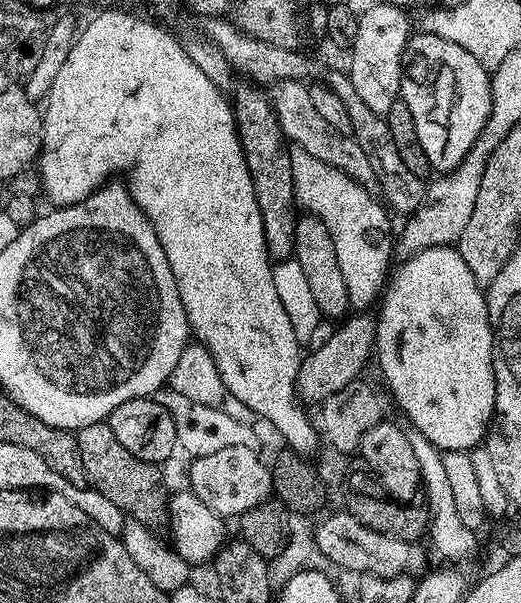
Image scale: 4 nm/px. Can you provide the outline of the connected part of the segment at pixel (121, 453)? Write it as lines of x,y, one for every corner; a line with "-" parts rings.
97,421
88,427
77,430
80,459
84,459
84,475
86,485
100,491
107,499
116,503
123,514
133,520
151,527
163,524
164,514
168,509
168,493
162,490
162,473
157,464
144,459
136,459
132,451
128,451
112,435
112,427
106,421

